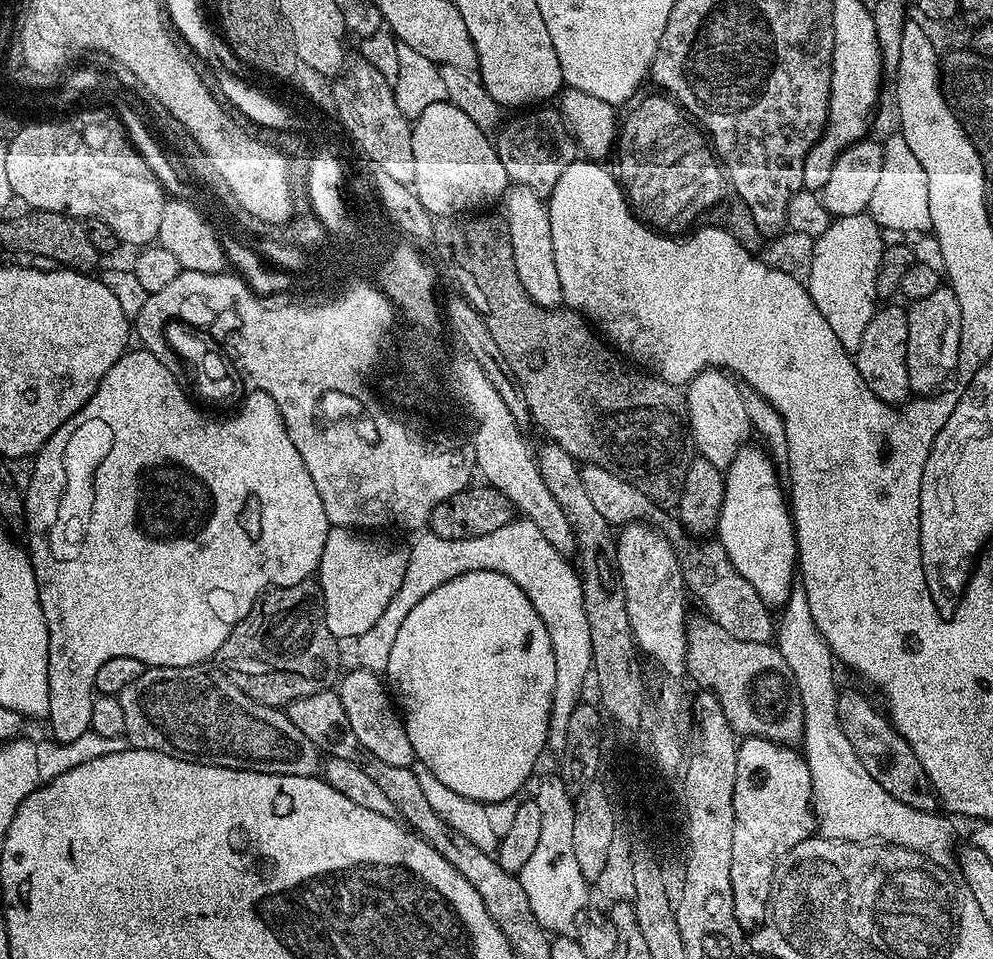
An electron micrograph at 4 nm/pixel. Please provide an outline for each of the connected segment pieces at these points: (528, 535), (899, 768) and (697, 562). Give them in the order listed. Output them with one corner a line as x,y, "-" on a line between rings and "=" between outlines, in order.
528,519
523,524
512,525
493,536
485,536
481,540
463,540
453,543
451,538
438,538
431,534
420,534
415,537
412,548
407,549
406,578
402,578
402,586
398,586
398,594
390,598
390,606
382,610
378,622
366,630
366,634
357,636
354,641
359,667
367,668
377,674
387,673
390,662
390,649
398,638
398,629
406,622
406,614
430,594
430,590
438,590
442,582
450,582
462,574
470,574
478,570
490,570
498,574
506,574
510,582
522,586
526,598
538,610
542,622
546,626
546,634
550,634
550,642
554,650
554,694
552,695
552,713
548,719
548,743
558,754
563,753
567,744
567,726
570,724
571,712
581,703
580,691
584,683
589,683
593,675
592,643
590,642
590,622
586,622
586,602
582,598
579,571
574,567
565,553
554,550
550,542
546,542
546,534
534,526
=
844,691
837,695
836,713
846,734
846,742
850,742
850,746
854,746
854,754
858,754
858,762
866,766
870,778
874,778
886,794
898,798
898,802
906,802
906,806
914,806
914,810
937,811
938,797
922,762
918,762
918,754
910,750
906,738
896,733
887,715
879,713
860,693
=
712,542
712,544
702,545
701,548
692,544
685,552
681,551
679,557
687,591
691,595
693,592
700,599
701,606
705,608
701,609
715,624
722,626
726,634
734,634
734,638
742,638
746,642
762,642
763,644
773,639
773,613
768,604
762,602
758,590
754,590
754,586
750,586
750,582
746,582
746,578
742,578
738,570
734,570
734,562
730,562
721,544

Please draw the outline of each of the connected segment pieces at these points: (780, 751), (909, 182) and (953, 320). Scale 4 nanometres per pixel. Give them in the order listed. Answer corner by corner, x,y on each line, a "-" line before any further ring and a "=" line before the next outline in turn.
750,736
739,741
736,750
736,773
734,774
734,790
732,791
732,805
734,806
734,851
730,853
730,882
734,894
734,910
740,923
740,927
748,930
761,923
768,906
768,893
772,890
772,875
776,873
776,864
785,856
798,842
810,839
817,831
814,801
812,799
812,779
808,763
804,761
803,755
792,748
787,748
787,743
767,740
761,736
=
892,134
889,140
883,141
882,174
874,190
874,198
870,198
867,213
881,228
891,226
893,230
902,230
905,234
924,234
931,229
930,222
930,186
926,186
926,170
922,170
918,158
914,158
914,150
906,146
906,138
=
942,286
938,290
934,290
934,294
930,294
927,298
918,298
911,301
906,308
908,314
908,337
906,338
906,366
908,367
908,391
915,394
917,397
923,398
925,396
933,395
945,387
944,384
948,379
953,379
956,371
956,363
958,362
958,346
962,338
962,310
958,310
958,298
954,294
951,286

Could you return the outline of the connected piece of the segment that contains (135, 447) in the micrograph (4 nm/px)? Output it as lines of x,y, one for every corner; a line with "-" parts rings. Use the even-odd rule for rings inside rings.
143,350
125,352
123,356
118,358
118,362
114,362
114,366
110,366
110,370
102,378
100,385
97,386
95,394
85,402
83,410
75,412
41,446
39,452
36,453
31,461
31,464
33,463
32,477
29,478
28,488
26,484
26,491
24,492
23,523
25,525
28,524
28,540
32,543
30,559
38,582
38,598
42,606
42,614
46,618
46,630
48,631
48,693
50,694
50,706
48,707
46,723
48,723
49,730
52,731
49,732
51,739
58,742
74,742
74,738
79,738
80,735
90,731
90,706
92,705
92,697
96,687
96,675
98,674
98,669
102,666
102,662
110,662
110,658
138,658
138,662
142,662
150,668
194,668
203,665
215,657
217,650
222,646
222,642
226,642
230,630
234,630
234,626
238,622
242,622
242,618
246,618
246,614
250,614
250,610
258,596
263,596
269,588
294,586
298,582
315,577
320,566
322,546
326,546
326,538
330,527
326,518
326,510
322,510
322,498
318,498
318,490
314,487
314,478
310,478
310,470
306,470
306,462
302,462
302,454
298,454
294,442
290,442
290,434
286,430
284,419
274,402
274,398
270,398
270,394
265,392
249,391
247,393
248,397
244,400
244,405
233,416
224,416
219,420
216,416
207,416
206,413
199,412
192,405
191,398
184,393
183,386
176,379
178,379
177,373
171,372
166,366
162,366
162,362
158,362
158,358
154,358
154,354

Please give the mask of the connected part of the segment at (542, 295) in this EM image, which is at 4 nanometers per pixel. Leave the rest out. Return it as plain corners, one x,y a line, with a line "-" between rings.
512,184
504,194
503,208
502,217
509,226
514,265
526,294
540,307
561,307
564,304
564,295
558,282
558,266
554,266
554,238
550,234
550,218
545,197
534,194
530,186

